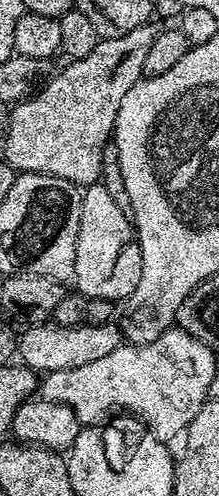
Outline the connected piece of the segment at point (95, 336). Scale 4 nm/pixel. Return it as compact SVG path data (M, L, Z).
M55 322L33 324L25 327L25 332L18 336L18 356L27 367L37 374L67 370L67 368L88 365L106 354L111 354L122 344L120 325L116 322L92 325L62 326Z

